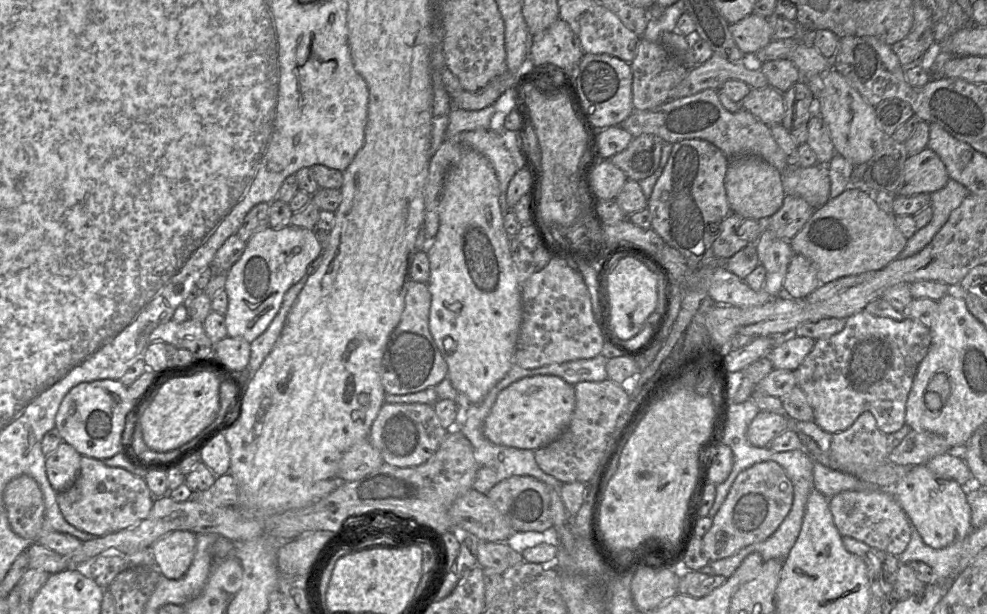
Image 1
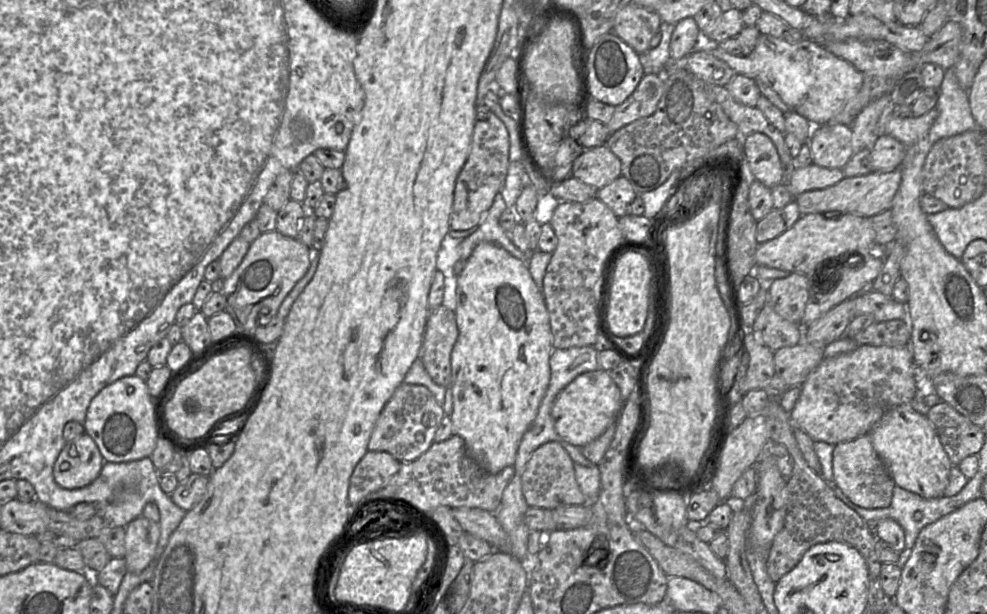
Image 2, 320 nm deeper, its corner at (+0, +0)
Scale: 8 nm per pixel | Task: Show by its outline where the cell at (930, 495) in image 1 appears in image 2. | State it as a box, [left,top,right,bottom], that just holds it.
[868,403,952,499]

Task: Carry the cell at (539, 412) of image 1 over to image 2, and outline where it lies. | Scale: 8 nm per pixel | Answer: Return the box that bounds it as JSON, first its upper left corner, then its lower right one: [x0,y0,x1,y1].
[551,369,624,447]

